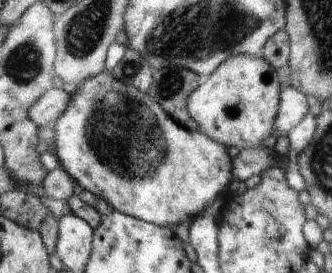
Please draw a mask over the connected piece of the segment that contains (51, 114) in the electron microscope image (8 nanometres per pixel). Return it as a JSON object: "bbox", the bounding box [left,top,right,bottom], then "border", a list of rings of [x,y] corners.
{"bbox":[29,87,72,128],"border":[[[52,87],[42,94],[37,102],[29,109],[30,119],[38,127],[54,128],[58,118],[69,109],[72,96],[62,88]]]}

